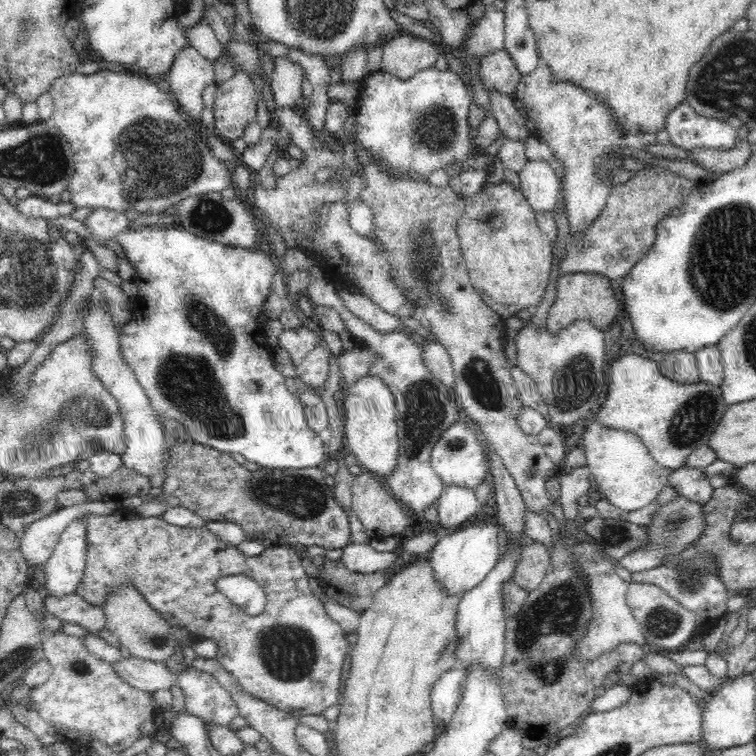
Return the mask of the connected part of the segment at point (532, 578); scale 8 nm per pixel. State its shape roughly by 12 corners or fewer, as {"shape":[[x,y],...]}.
{"shape":[[534,541],[520,546],[512,580],[538,588],[551,564],[551,551]]}

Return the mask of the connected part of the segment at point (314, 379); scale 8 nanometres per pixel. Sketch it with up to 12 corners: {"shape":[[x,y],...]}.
{"shape":[[317,344],[295,368],[297,376],[321,394],[330,352]]}

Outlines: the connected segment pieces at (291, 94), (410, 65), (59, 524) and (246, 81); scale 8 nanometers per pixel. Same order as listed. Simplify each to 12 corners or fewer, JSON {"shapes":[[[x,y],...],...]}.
{"shapes":[[[288,56],[275,58],[272,101],[289,110],[302,96],[305,70]],[[413,34],[382,43],[380,70],[408,80],[434,68],[437,44]],[[112,500],[62,507],[20,535],[29,570],[44,567],[66,527],[88,513],[110,514]],[[244,70],[217,85],[212,110],[230,143],[256,121],[256,88]]]}

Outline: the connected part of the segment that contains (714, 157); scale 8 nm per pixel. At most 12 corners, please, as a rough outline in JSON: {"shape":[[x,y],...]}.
{"shape":[[747,139],[734,148],[696,148],[690,160],[722,175],[746,164],[752,154]]}

